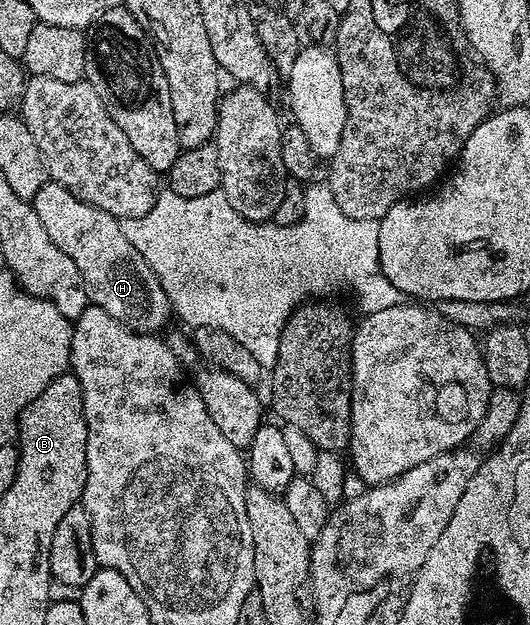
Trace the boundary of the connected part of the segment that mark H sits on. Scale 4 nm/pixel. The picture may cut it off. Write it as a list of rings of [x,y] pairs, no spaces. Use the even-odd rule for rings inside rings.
[[[53,181],[42,185],[42,189],[36,194],[34,206],[38,213],[38,221],[42,221],[42,229],[50,233],[50,241],[54,241],[54,245],[58,245],[58,249],[62,249],[62,253],[66,253],[66,257],[74,261],[89,300],[95,306],[106,309],[110,317],[114,317],[131,331],[141,335],[160,333],[160,330],[167,325],[168,318],[170,320],[173,318],[172,306],[166,297],[166,289],[162,289],[154,269],[150,269],[142,253],[138,253],[138,249],[134,249],[134,245],[126,241],[126,233],[122,233],[120,228],[121,220],[110,213],[103,212],[102,209],[81,203],[78,197],[74,197],[74,194],[68,192],[63,185]]]

